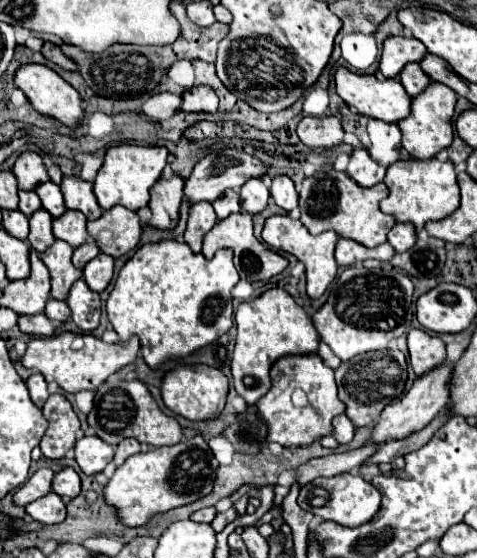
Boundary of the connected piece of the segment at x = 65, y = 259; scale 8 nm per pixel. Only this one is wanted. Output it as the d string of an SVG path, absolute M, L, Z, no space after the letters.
M56 241L42 255L42 263L48 267L52 277L52 299L66 299L72 283L80 279L82 271L72 265L72 247L64 241Z

